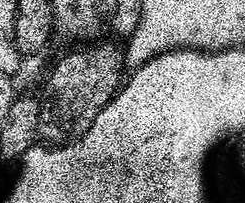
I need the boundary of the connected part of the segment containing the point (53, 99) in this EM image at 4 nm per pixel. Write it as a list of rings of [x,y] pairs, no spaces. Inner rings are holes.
[[[90,41],[78,45],[75,51],[62,55],[54,63],[46,79],[46,92],[40,95],[41,111],[37,134],[43,140],[57,145],[77,139],[90,126],[95,117],[118,93],[124,74],[124,51],[114,41]]]

